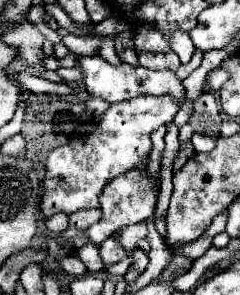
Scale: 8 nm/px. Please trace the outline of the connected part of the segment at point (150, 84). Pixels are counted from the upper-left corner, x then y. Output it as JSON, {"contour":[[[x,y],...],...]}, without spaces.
{"contour":[[[92,55],[92,57],[78,57],[78,65],[84,71],[84,85],[86,91],[92,97],[100,97],[108,103],[118,103],[118,101],[126,101],[132,97],[140,97],[140,95],[170,95],[174,97],[174,101],[178,105],[182,105],[186,101],[186,89],[182,85],[182,81],[176,77],[174,71],[148,71],[144,67],[132,67],[128,63],[120,63],[120,65],[110,65],[108,61],[104,61],[100,55]]]}

